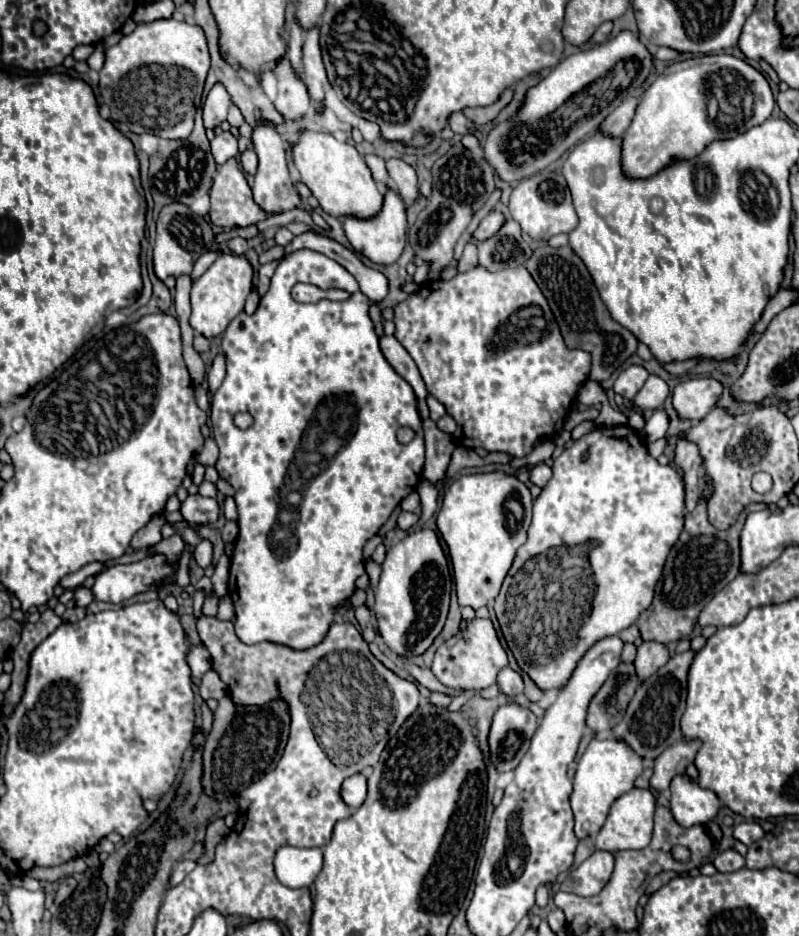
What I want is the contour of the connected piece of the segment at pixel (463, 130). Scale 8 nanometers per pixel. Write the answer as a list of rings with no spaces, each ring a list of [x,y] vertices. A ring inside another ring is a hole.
[[[456,112],[456,114],[452,114],[452,118],[450,118],[450,128],[456,132],[456,134],[468,134],[470,130],[472,130],[472,122],[462,114],[462,112]]]

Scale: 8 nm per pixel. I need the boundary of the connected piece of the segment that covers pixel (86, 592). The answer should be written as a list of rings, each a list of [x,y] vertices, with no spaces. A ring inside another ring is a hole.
[[[78,586],[78,588],[74,590],[74,600],[76,600],[78,606],[86,608],[86,606],[94,600],[94,594],[92,594],[90,588],[86,588],[86,586]]]

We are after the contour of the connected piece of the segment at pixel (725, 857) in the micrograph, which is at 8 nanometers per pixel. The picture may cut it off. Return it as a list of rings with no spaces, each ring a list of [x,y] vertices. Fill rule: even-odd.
[[[724,850],[712,860],[712,864],[718,872],[736,872],[744,868],[744,858],[736,850]]]

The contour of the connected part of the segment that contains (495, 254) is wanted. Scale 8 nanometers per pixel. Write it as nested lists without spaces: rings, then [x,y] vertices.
[[[512,218],[502,224],[496,236],[478,244],[478,264],[490,272],[524,266],[530,256],[532,248]]]

